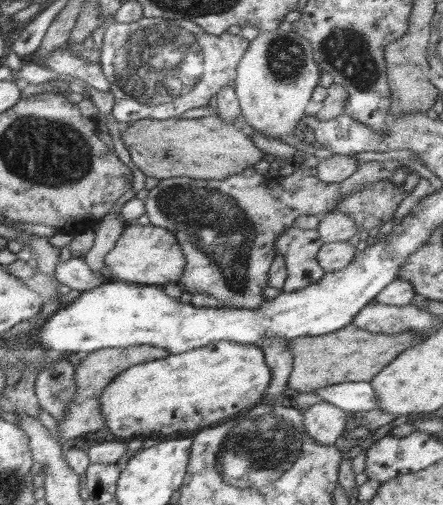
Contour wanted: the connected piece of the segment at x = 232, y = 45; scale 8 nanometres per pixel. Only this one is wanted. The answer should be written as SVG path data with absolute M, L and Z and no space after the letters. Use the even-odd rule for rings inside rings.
M143 17L137 22L111 23L104 33L99 64L109 81L109 91L114 96L113 116L124 125L143 118L179 118L183 112L191 108L206 106L221 88L233 84L239 61L247 51L249 43L245 37L228 31L215 36L205 32L197 23L185 19Z

